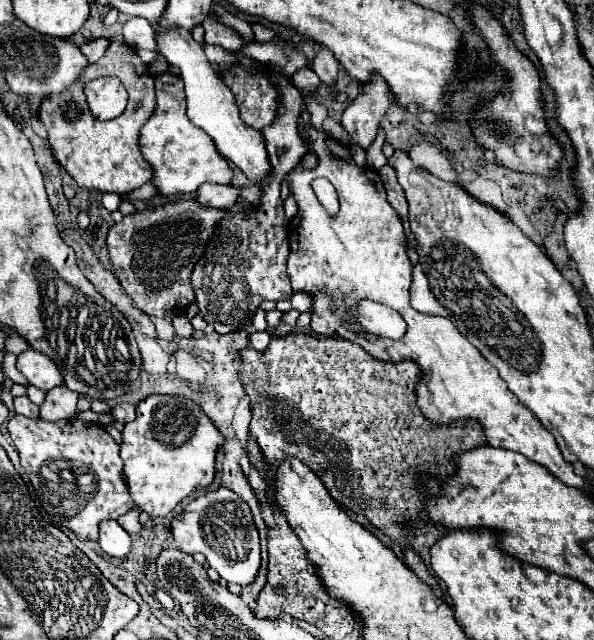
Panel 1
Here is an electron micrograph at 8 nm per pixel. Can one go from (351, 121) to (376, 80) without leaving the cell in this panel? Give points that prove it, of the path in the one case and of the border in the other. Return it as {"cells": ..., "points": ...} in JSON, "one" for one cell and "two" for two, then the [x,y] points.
{"cells":"one","points":[[364,102]]}

